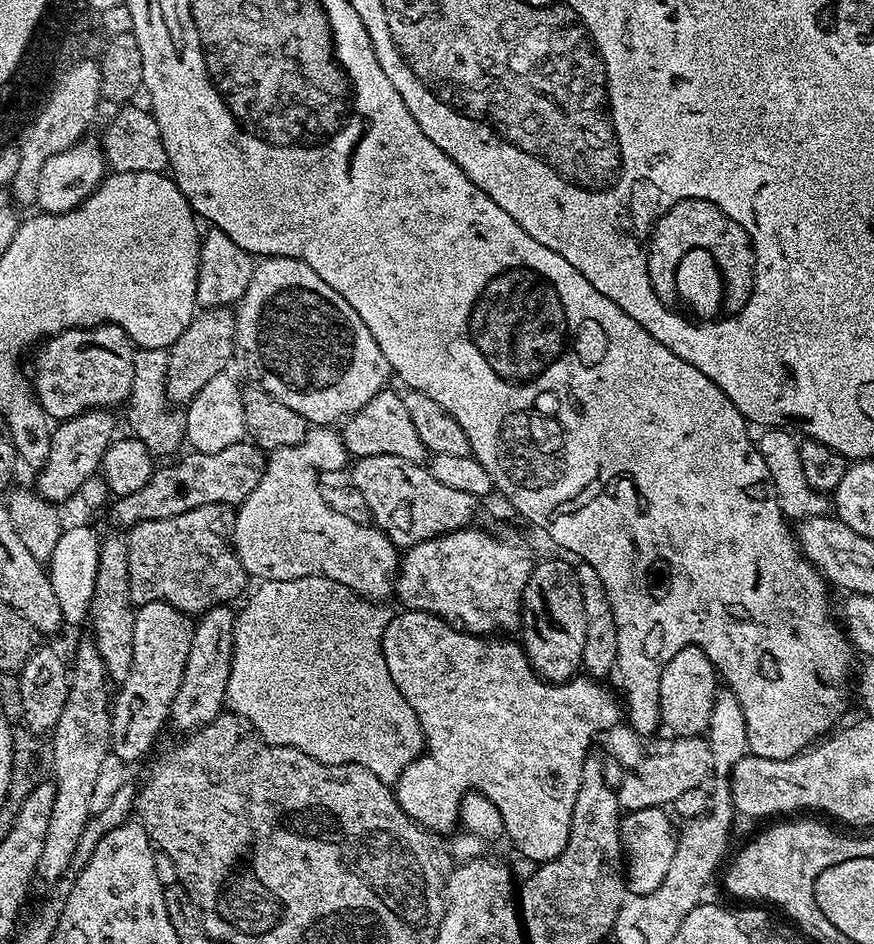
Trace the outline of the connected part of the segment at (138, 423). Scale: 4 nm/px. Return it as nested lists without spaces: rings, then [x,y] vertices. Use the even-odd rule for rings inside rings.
[[[136,348],[134,351],[134,386],[128,395],[126,408],[129,408],[128,420],[132,423],[131,435],[141,440],[152,451],[153,457],[168,456],[186,440],[184,421],[171,412],[166,390],[166,370],[168,353],[163,348]]]

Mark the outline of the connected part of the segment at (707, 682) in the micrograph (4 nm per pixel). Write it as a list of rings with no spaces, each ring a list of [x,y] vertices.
[[[692,644],[670,662],[666,662],[666,670],[660,675],[660,718],[663,727],[669,733],[676,736],[699,736],[707,733],[711,711],[714,710],[715,700],[718,695],[718,673],[714,661],[706,658],[706,654],[700,648]]]

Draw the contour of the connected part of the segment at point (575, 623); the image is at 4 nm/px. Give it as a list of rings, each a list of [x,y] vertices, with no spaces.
[[[544,560],[541,564],[539,561],[526,582],[518,629],[519,643],[532,669],[554,684],[572,679],[582,668],[585,629],[585,611],[575,567],[564,560]]]

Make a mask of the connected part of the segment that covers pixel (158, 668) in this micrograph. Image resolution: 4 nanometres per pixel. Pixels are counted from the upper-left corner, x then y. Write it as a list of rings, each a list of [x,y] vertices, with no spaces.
[[[150,602],[136,608],[134,622],[134,658],[130,674],[119,685],[112,710],[111,755],[125,762],[144,756],[152,748],[160,727],[166,724],[172,711],[174,694],[182,686],[186,658],[190,654],[193,621],[189,613],[180,612],[166,602]]]

